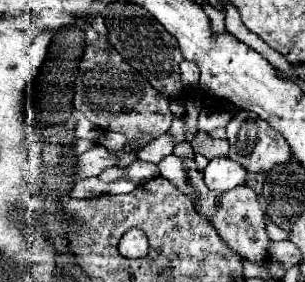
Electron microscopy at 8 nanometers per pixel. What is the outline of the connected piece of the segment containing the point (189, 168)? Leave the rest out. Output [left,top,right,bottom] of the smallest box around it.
[184,158,270,266]

